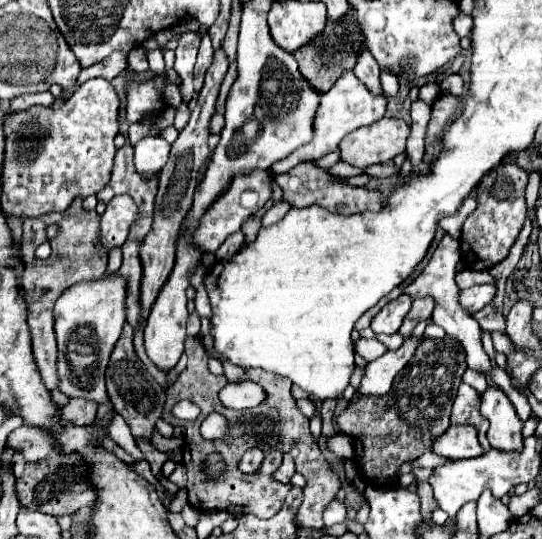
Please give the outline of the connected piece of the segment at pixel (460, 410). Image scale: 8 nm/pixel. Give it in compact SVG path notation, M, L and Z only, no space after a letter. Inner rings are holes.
M462 383L452 407L452 425L476 425L480 435L486 437L488 419L480 413L480 393L470 385Z

